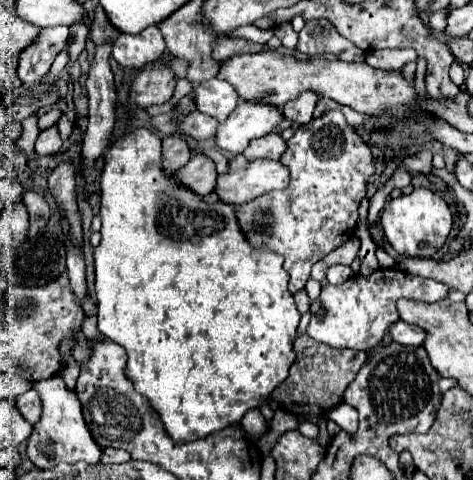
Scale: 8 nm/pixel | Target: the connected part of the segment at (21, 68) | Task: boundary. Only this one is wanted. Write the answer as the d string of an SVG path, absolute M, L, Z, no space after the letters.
M55 26L55 28L43 28L35 44L31 44L27 50L23 50L23 56L19 56L17 76L25 86L35 86L43 80L43 76L49 72L55 56L63 50L69 38L67 26Z

